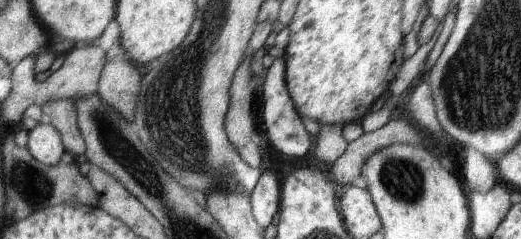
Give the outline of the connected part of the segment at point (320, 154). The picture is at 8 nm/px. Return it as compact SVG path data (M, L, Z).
M319 123L313 154L327 163L335 163L345 152L348 143L342 136L342 127L337 124Z

